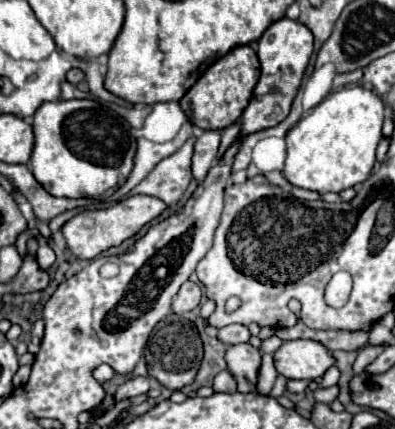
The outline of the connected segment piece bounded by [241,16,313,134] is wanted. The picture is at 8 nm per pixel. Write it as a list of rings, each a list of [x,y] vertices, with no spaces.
[[[285,16],[277,22],[273,22],[263,32],[263,36],[255,44],[255,48],[257,48],[259,62],[261,62],[261,78],[253,90],[249,106],[245,108],[245,112],[241,116],[243,134],[271,128],[287,118],[291,102],[293,102],[293,98],[299,90],[301,78],[305,74],[307,62],[313,54],[313,34],[309,32],[309,28],[305,28],[305,24]]]

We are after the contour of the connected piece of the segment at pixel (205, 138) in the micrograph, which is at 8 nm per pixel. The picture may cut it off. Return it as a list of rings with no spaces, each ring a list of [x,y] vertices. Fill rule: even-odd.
[[[221,130],[197,132],[195,156],[193,156],[193,176],[197,182],[203,182],[207,176],[207,170],[215,164],[219,142],[221,142]]]

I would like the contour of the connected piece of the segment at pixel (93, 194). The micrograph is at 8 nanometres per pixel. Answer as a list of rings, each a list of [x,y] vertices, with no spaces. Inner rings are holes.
[[[55,100],[45,102],[37,108],[33,122],[35,146],[31,154],[31,172],[35,180],[53,196],[61,198],[97,198],[105,190],[123,184],[133,168],[133,156],[137,142],[131,136],[127,120],[117,116],[107,106],[101,106],[97,100]]]

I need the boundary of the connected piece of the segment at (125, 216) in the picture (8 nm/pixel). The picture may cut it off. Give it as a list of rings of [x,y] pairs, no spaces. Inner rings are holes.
[[[129,196],[121,202],[117,202],[111,208],[105,210],[85,210],[79,212],[77,216],[73,216],[71,220],[67,220],[61,226],[61,234],[67,240],[67,248],[71,252],[73,258],[77,260],[93,260],[95,256],[99,256],[101,252],[121,246],[125,240],[133,238],[145,224],[149,224],[153,218],[161,216],[163,210],[167,208],[167,204],[163,200],[157,200],[153,196]]]

